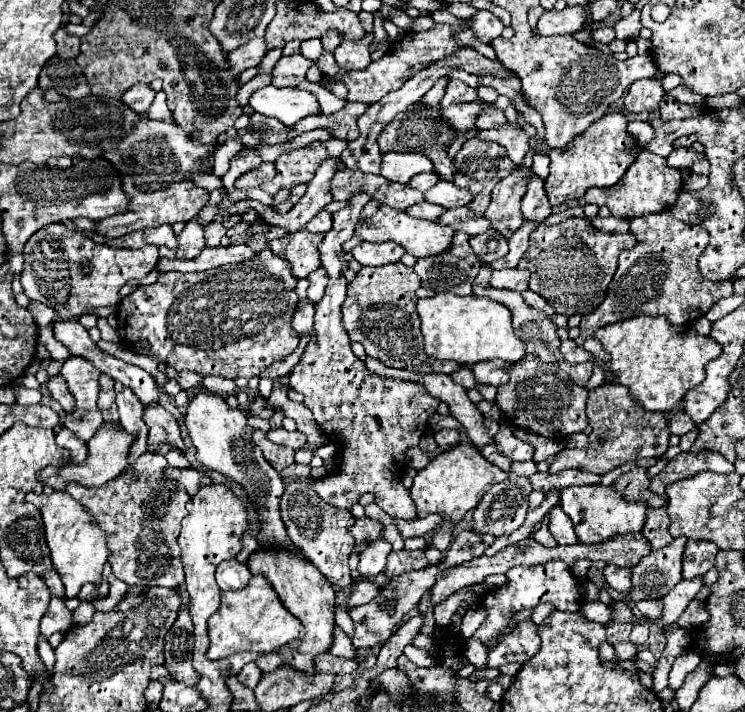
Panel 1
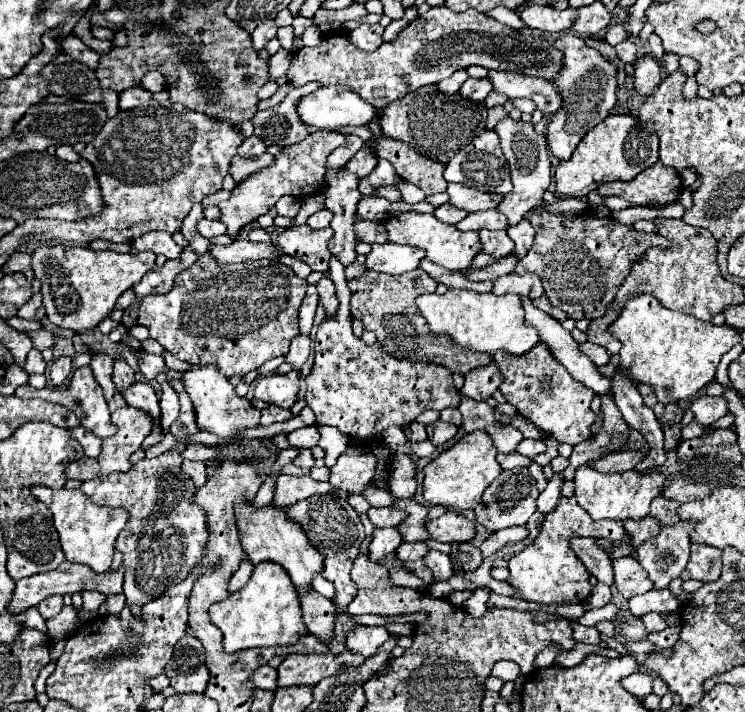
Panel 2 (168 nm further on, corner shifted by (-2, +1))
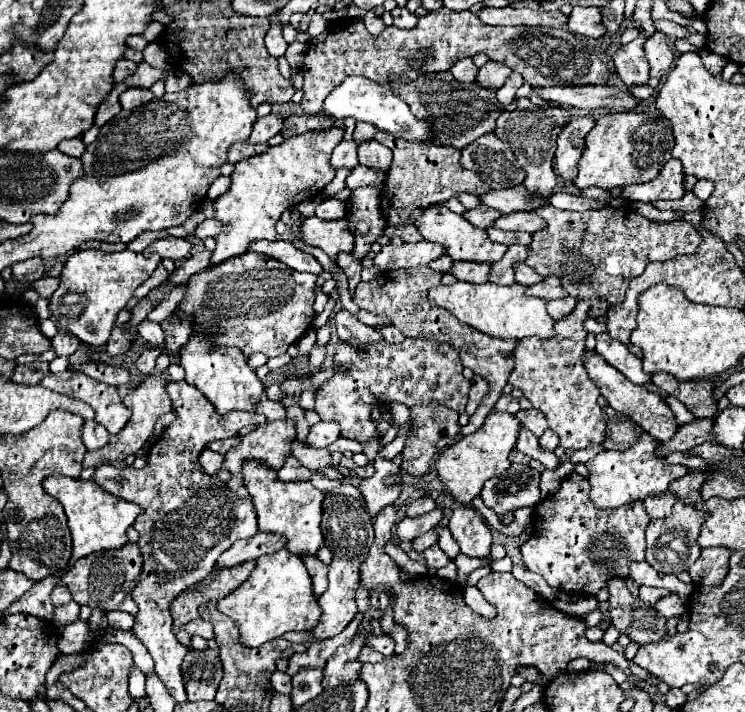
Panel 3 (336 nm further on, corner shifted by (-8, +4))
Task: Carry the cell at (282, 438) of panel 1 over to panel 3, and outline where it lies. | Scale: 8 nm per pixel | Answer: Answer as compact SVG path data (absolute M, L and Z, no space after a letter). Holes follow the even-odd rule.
M335 421L331 423L317 423L309 429L309 435L307 435L307 443L313 445L313 447L327 447L329 443L333 443L337 437L339 437L339 425Z

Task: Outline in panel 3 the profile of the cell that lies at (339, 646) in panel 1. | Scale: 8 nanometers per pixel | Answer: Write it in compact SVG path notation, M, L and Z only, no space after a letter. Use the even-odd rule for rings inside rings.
M303 555L303 563L309 571L309 575L313 577L313 591L315 591L315 597L321 597L321 593L327 589L327 565L323 565L317 557L309 557L309 555Z

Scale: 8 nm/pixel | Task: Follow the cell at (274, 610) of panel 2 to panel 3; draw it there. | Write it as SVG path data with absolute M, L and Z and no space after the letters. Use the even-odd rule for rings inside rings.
M285 549L259 557L249 579L221 599L217 609L235 621L239 627L239 643L245 647L259 647L271 639L283 637L289 631L311 631L321 617L303 559L287 553Z

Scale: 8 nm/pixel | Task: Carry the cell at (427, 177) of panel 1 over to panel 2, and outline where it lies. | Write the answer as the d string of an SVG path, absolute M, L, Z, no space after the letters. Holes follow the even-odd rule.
M401 180L401 182L397 184L397 188L401 190L401 194L403 194L403 202L407 202L407 204L417 204L417 202L425 200L423 190L417 188L415 184L409 184L409 182L403 182L403 180Z

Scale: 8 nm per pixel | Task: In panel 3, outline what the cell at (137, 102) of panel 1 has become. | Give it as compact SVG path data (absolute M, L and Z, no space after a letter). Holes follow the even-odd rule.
M131 87L127 89L123 95L121 95L121 107L123 109L135 109L147 101L153 99L153 93L149 89L143 89L143 87Z

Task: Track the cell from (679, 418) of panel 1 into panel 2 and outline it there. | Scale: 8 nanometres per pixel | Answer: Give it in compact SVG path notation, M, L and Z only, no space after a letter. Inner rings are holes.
M701 396L691 404L691 410L695 412L695 420L705 426L715 424L721 416L729 412L727 400L723 396Z

